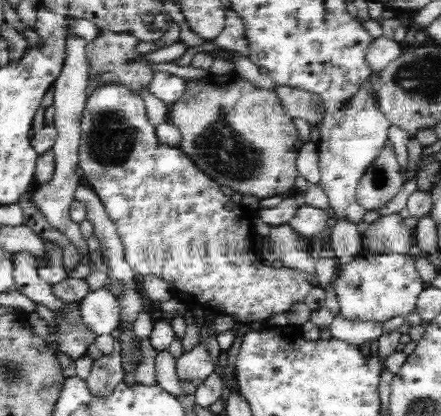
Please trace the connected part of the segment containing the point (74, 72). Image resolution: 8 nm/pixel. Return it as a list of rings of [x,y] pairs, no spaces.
[[[69,38],[67,42],[67,60],[63,64],[63,72],[59,76],[58,81],[55,82],[55,96],[54,96],[54,126],[58,131],[58,138],[52,148],[55,156],[56,170],[54,178],[45,185],[35,185],[29,192],[31,195],[31,202],[41,207],[41,212],[49,221],[49,224],[63,234],[79,255],[79,262],[83,266],[89,268],[89,276],[85,277],[88,290],[99,290],[104,287],[104,280],[107,278],[106,272],[101,272],[93,263],[89,254],[89,246],[87,239],[82,236],[80,226],[70,219],[70,206],[75,200],[75,187],[82,179],[77,176],[78,168],[78,153],[80,147],[80,133],[82,126],[83,112],[87,102],[86,89],[88,85],[88,62],[85,54],[86,40],[80,38]]]

